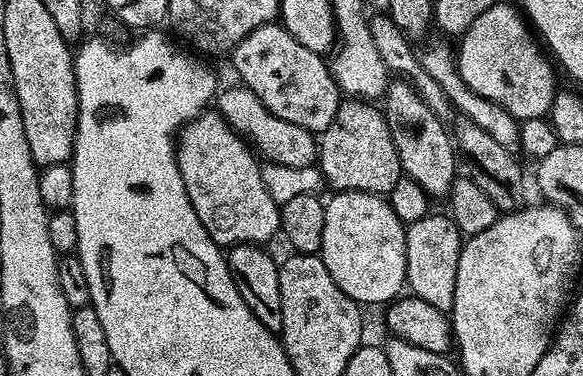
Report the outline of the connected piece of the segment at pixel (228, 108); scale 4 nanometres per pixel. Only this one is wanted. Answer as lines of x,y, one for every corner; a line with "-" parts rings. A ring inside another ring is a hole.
223,87
216,96
216,111
225,118
228,126
232,126
243,140
249,142
263,161
293,168
311,167
318,159
318,140
315,133
304,130
304,126
292,126
292,122
284,122
284,118
272,116
250,88
237,87

